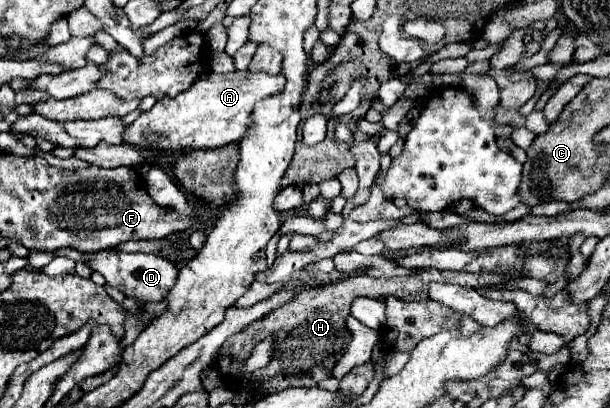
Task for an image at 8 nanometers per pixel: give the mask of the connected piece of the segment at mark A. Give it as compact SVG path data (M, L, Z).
M235 70L229 74L207 74L197 80L189 90L181 92L175 98L157 100L151 112L143 112L125 134L125 140L135 146L143 146L143 130L153 130L165 136L159 144L163 150L185 150L185 148L219 148L231 142L239 142L249 132L251 112L255 102L283 92L285 78L281 74L265 74L251 70Z

